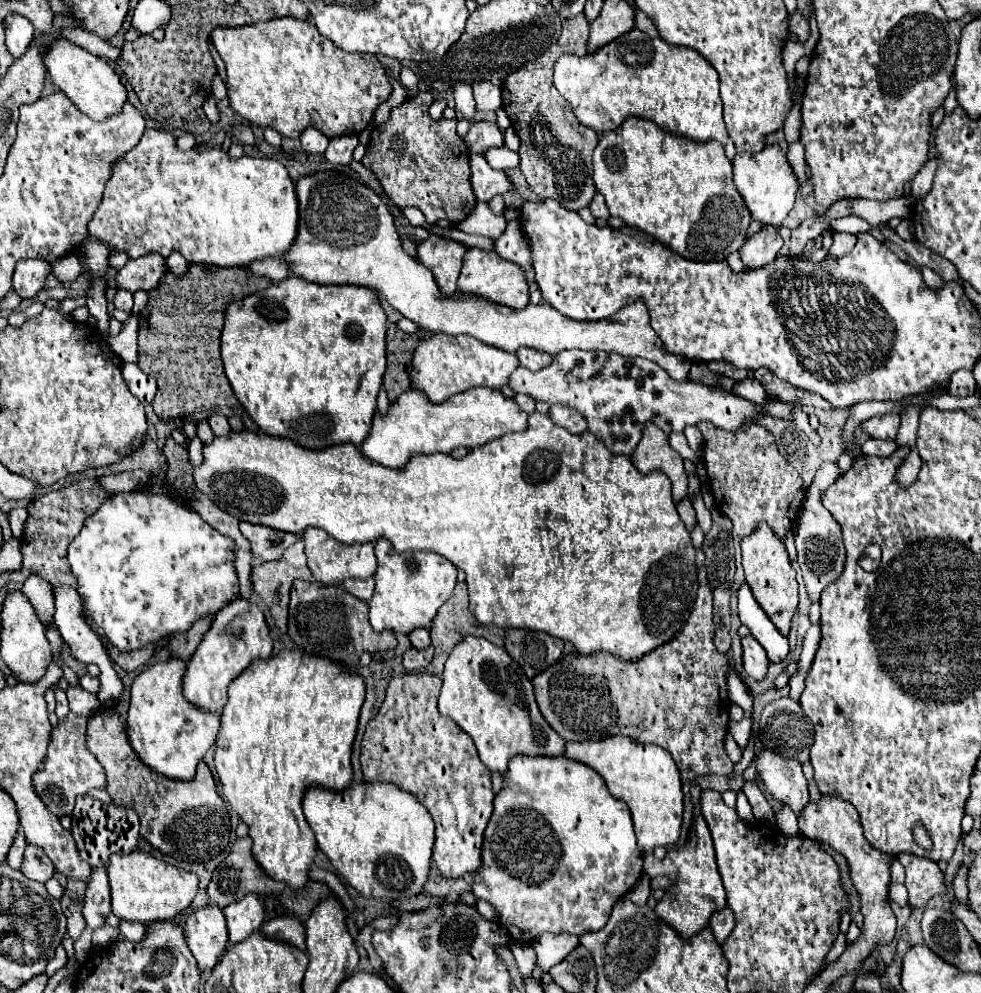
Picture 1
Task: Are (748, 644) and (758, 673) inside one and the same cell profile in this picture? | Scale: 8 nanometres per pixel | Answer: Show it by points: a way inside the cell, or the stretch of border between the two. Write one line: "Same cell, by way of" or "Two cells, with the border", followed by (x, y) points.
Same cell, by way of (755, 646)

